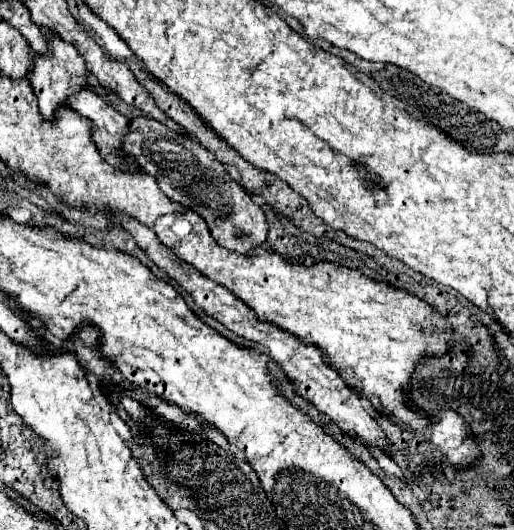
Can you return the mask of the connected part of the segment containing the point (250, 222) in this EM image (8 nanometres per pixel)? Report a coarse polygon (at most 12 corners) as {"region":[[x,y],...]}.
{"region":[[130,120],[124,152],[246,254],[266,216],[190,134]]}

